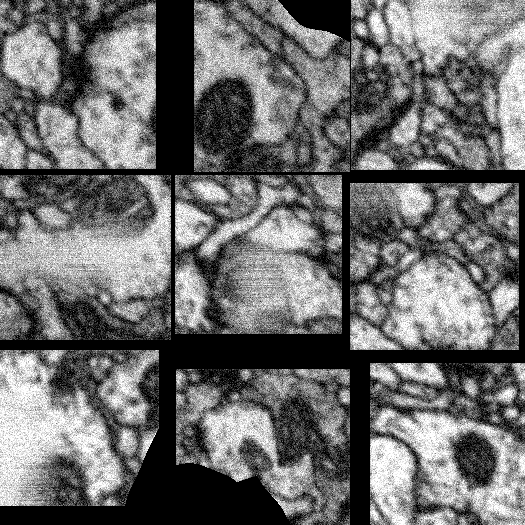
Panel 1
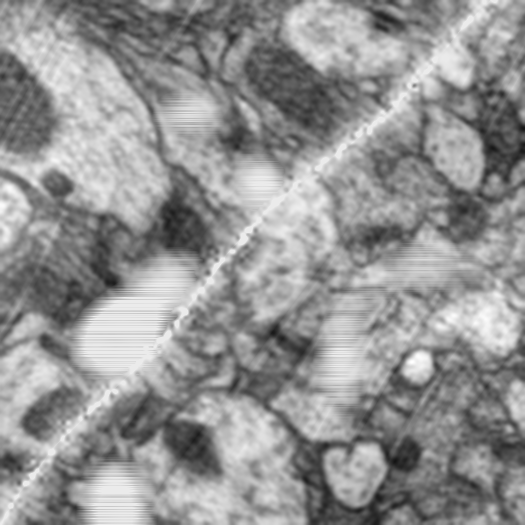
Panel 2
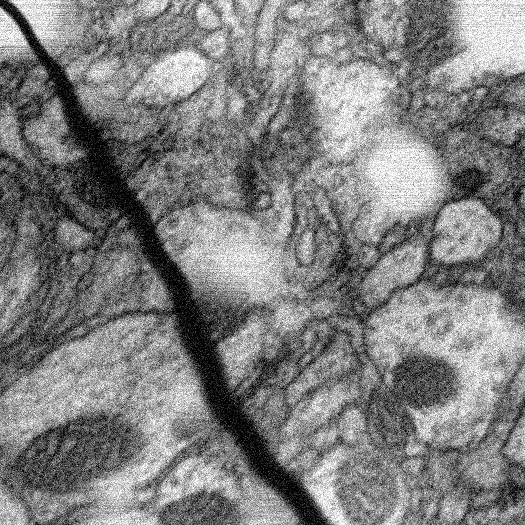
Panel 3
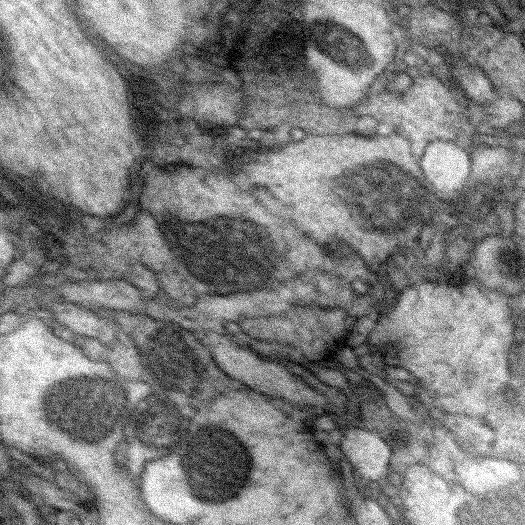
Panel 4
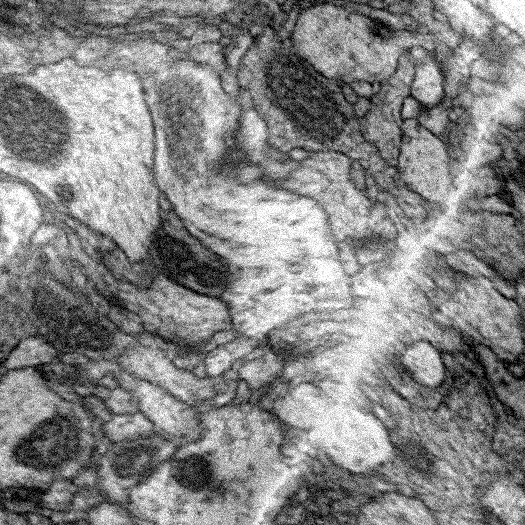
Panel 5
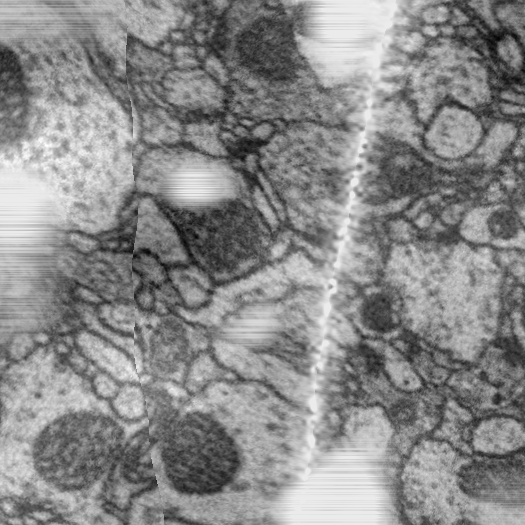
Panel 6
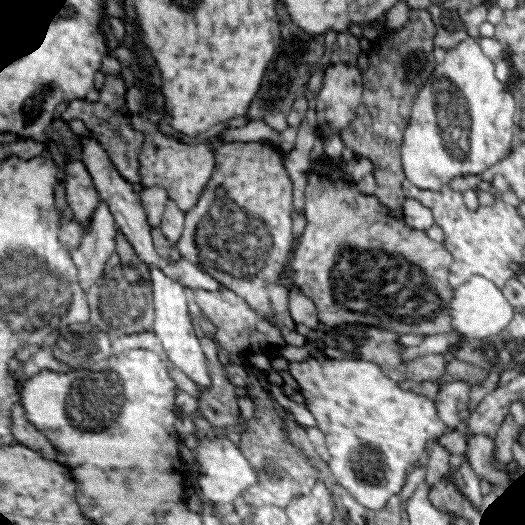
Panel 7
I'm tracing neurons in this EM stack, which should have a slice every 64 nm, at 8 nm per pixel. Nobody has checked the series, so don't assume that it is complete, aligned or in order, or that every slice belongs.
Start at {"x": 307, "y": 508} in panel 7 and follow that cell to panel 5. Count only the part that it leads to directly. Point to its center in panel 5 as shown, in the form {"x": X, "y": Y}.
{"x": 513, "y": 506}

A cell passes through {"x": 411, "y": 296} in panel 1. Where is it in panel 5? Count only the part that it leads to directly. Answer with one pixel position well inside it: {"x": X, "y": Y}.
{"x": 482, "y": 311}

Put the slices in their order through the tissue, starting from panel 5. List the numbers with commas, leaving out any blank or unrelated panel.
5, 2, 3, 1, 6, 4, 7

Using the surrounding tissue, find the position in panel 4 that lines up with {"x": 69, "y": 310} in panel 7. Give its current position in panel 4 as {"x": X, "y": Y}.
{"x": 129, "y": 396}

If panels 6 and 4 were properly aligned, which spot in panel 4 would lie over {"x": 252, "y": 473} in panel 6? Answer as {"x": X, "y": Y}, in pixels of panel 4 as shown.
{"x": 263, "y": 471}

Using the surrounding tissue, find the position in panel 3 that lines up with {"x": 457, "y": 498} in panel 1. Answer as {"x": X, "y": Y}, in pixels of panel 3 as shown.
{"x": 173, "y": 130}

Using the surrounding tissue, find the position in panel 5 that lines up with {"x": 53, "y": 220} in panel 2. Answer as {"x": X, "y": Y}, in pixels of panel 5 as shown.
{"x": 59, "y": 228}

